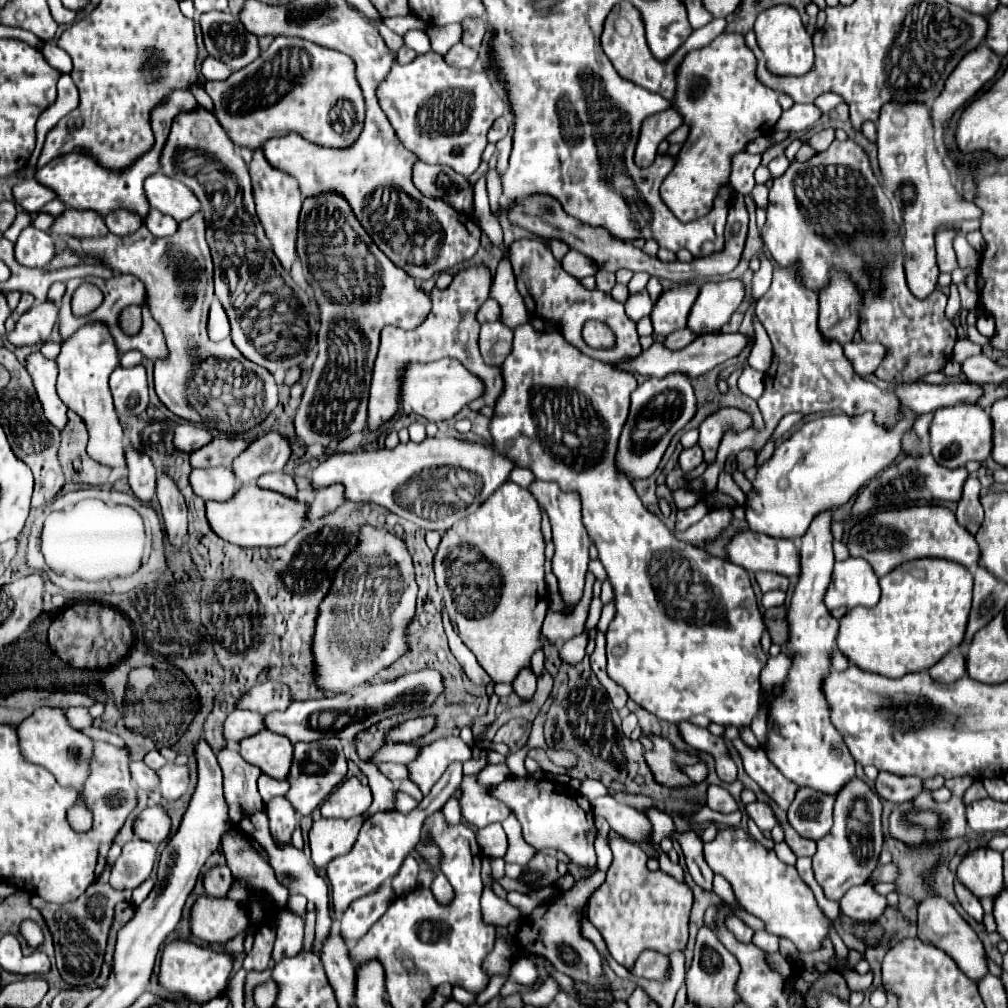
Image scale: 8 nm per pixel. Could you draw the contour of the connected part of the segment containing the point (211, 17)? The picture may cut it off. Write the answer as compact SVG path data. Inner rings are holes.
M203 13L199 23L209 55L217 57L233 71L249 65L259 57L257 37L239 25L231 13Z

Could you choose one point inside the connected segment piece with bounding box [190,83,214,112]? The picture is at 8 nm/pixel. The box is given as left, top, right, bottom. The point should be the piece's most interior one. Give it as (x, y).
(197, 89)

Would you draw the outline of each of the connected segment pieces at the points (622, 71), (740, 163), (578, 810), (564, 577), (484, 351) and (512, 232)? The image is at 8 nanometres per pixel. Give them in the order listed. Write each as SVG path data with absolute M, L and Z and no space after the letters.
M617 3L611 12L607 16L607 21L604 23L603 32L601 34L601 46L605 55L609 58L616 71L623 78L635 83L635 85L641 85L645 87L647 91L653 91L653 93L659 93L661 97L665 99L673 99L673 93L675 93L675 71L683 59L683 55L687 51L693 51L693 49L701 49L705 45L709 45L709 41L713 41L721 31L724 31L727 26L727 22L724 18L716 18L706 26L703 26L697 31L693 31L689 35L689 39L665 61L659 61L653 57L649 45L647 45L647 39L645 39L645 23L643 23L643 17L641 13L631 5L631 3Z
M739 153L733 157L731 163L731 185L737 193L747 195L753 191L755 181L753 181L753 171L759 167L761 155L751 155L751 153Z
M509 777L499 785L491 787L497 799L501 799L513 813L517 815L523 827L523 839L533 845L535 849L559 849L563 851L575 865L593 869L595 867L595 849L593 841L597 835L591 805L585 801L575 789L557 785L549 779L535 779L527 777Z
M535 481L529 487L529 491L539 501L539 505L545 507L545 513L549 515L549 521L553 527L553 541L555 541L553 573L559 581L559 595L565 605L563 615L571 615L583 595L585 573L587 573L587 563L589 563L589 547L591 547L591 539L581 523L581 501L579 501L577 493L565 493L565 491L557 489L557 485L545 483L545 481Z
M501 317L493 323L483 323L479 333L479 347L485 363L501 365L505 357L511 353L511 341L513 341L513 329L509 329Z
M504 215L501 216L500 225L503 230L503 242L505 247L509 247L513 241L521 238L532 238L534 235L516 224L511 223Z

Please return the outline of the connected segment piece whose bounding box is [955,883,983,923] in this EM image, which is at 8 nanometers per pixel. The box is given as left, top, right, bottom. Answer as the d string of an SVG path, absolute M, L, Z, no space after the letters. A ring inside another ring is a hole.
M955 883L955 893L957 893L957 899L959 899L961 907L963 907L977 923L983 923L983 907L981 907L979 899L975 899L961 883Z

